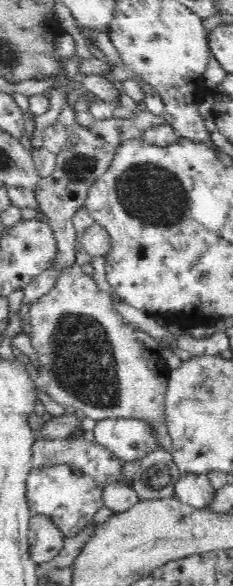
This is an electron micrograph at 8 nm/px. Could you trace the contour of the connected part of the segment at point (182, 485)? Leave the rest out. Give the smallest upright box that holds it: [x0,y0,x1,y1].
[175,474,216,508]

